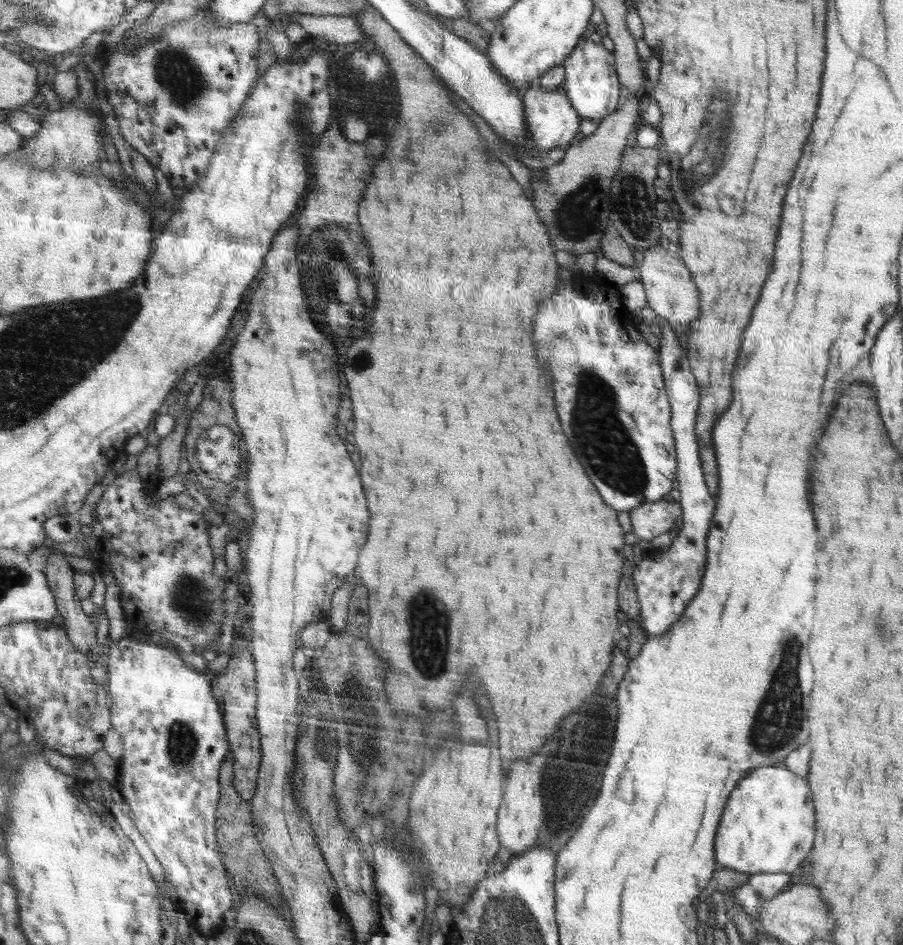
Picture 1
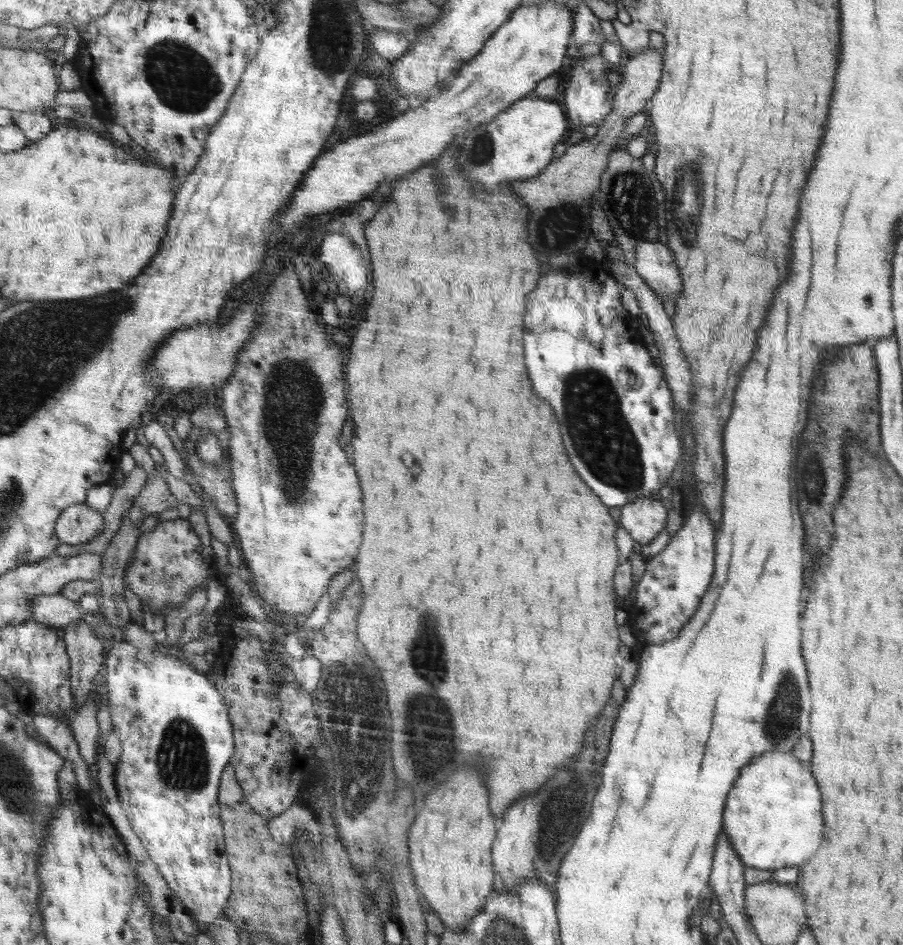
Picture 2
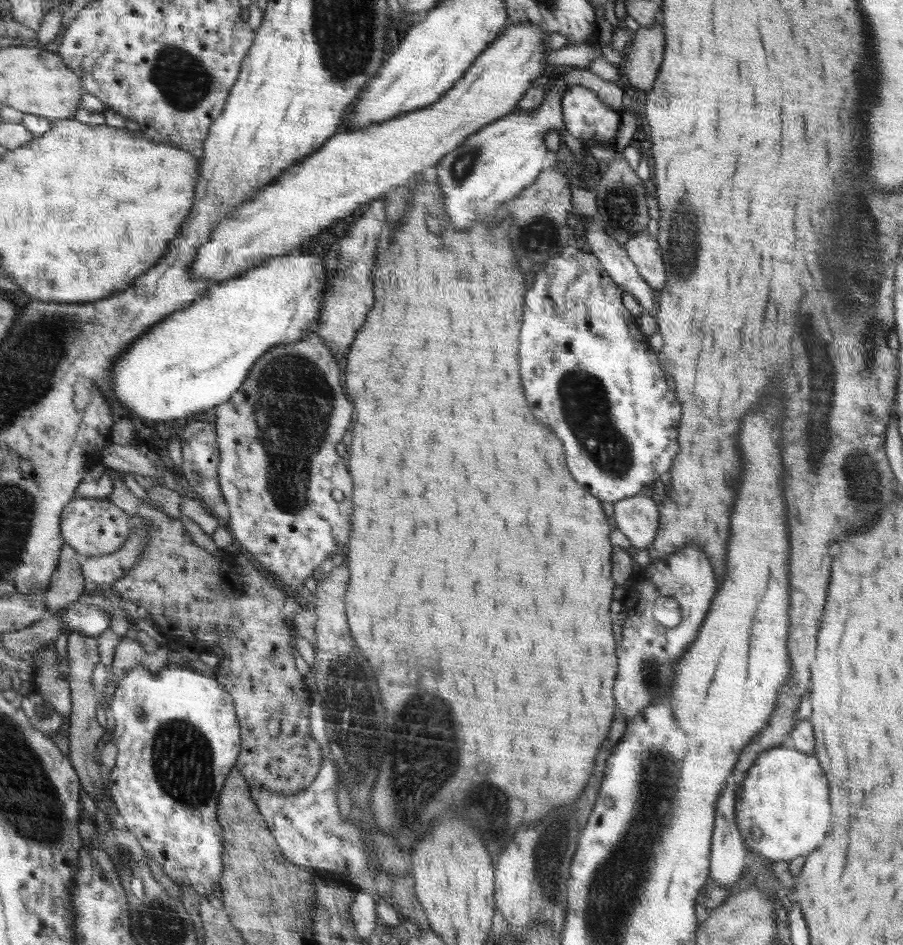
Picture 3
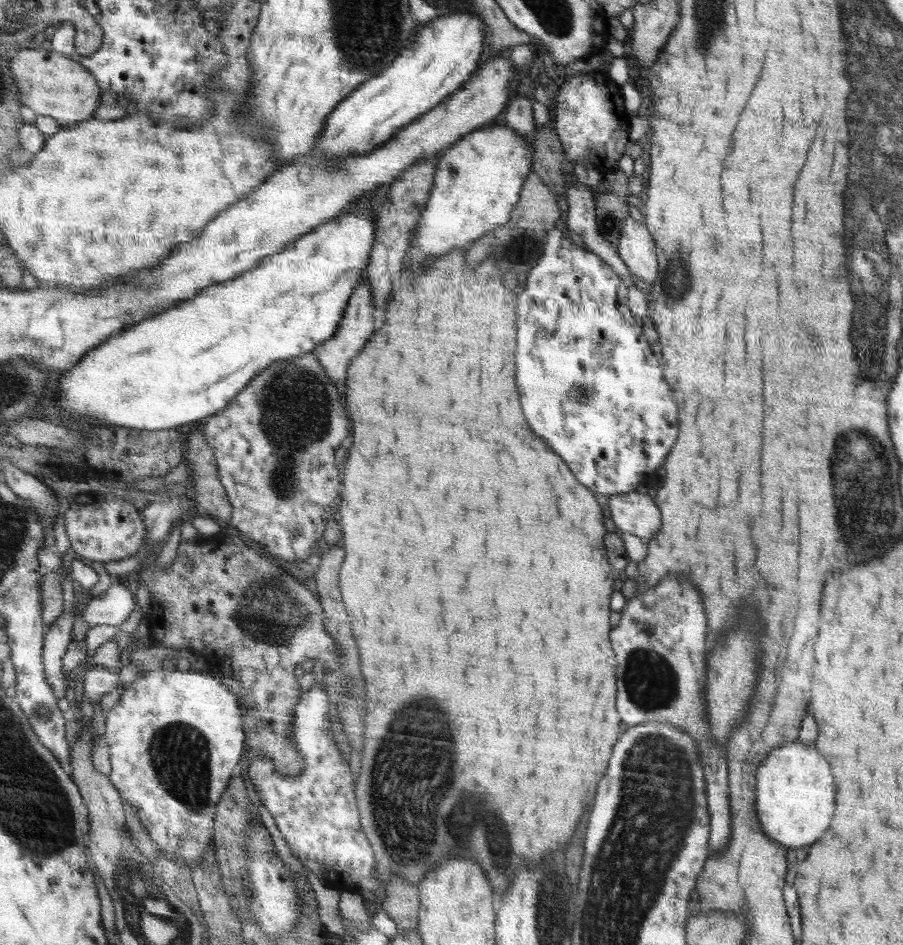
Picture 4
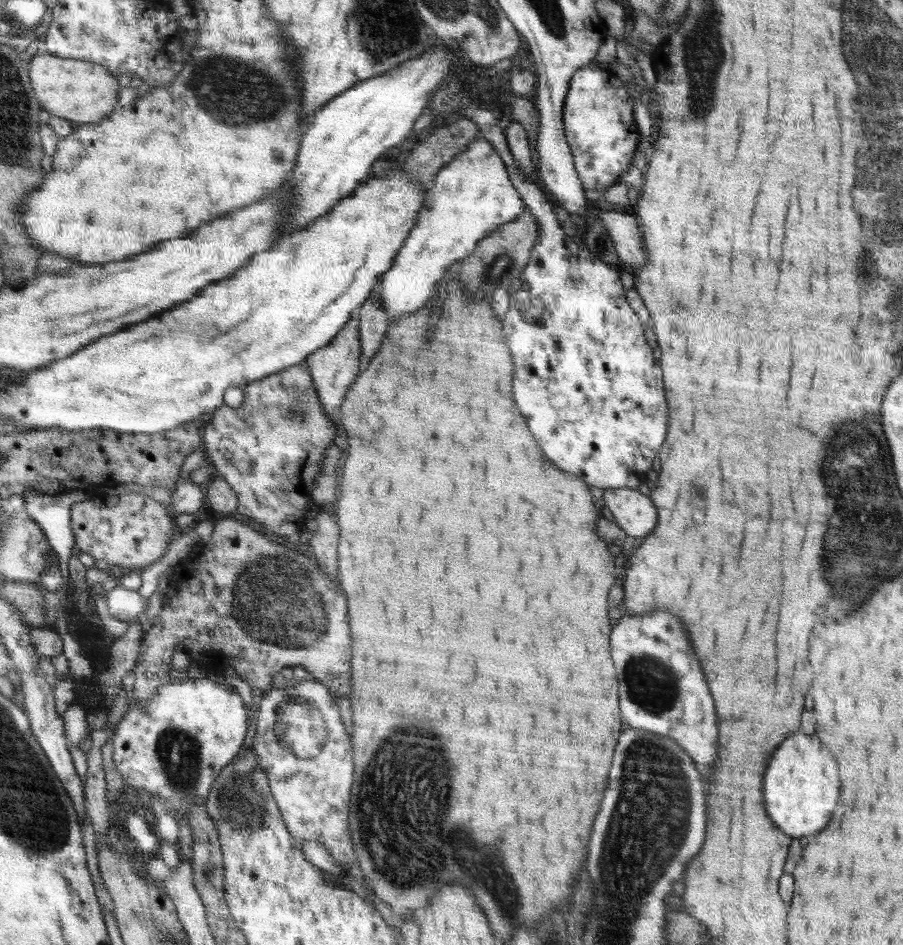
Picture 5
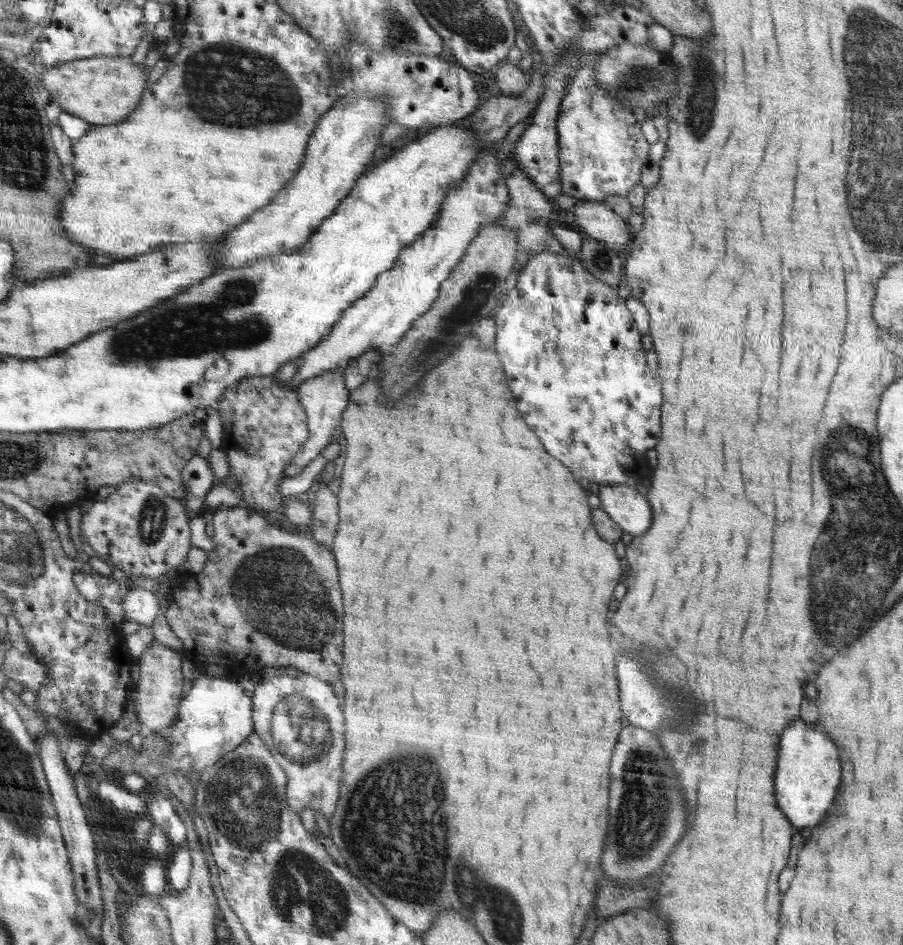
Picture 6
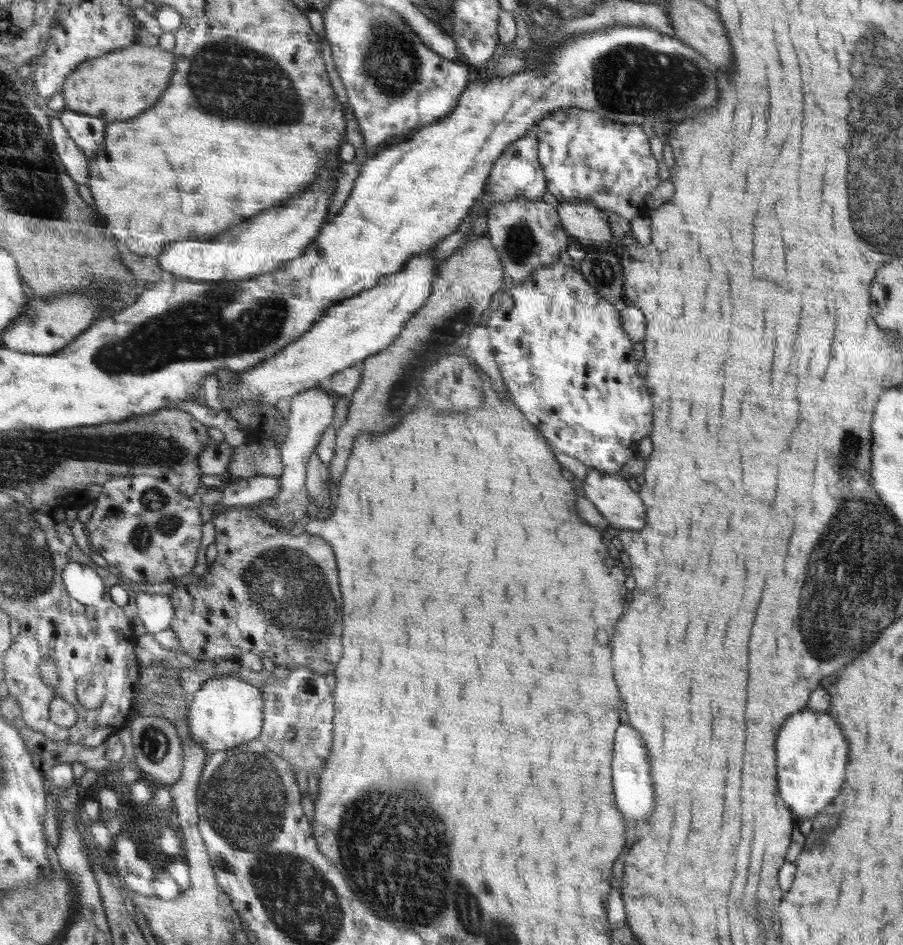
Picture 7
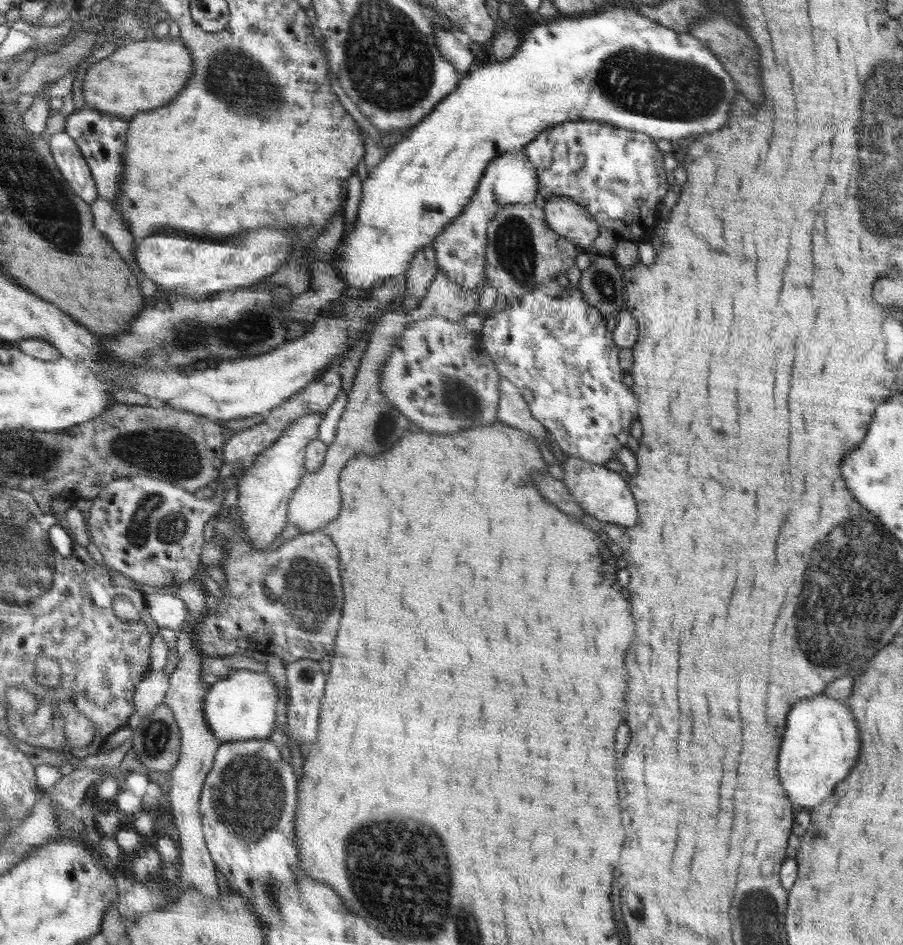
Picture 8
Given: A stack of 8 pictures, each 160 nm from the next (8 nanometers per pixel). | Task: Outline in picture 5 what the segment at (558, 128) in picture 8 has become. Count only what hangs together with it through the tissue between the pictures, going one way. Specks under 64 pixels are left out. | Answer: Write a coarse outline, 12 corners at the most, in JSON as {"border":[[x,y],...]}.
{"border":[[612,70],[573,74],[565,138],[585,190],[618,185],[640,130]]}

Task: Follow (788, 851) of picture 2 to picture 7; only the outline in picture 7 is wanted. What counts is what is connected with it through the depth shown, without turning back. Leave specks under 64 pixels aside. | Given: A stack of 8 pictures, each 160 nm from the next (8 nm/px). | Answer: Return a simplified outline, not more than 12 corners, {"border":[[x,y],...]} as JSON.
{"border":[[794,714],[778,786],[814,818],[844,784],[848,742],[828,714]]}

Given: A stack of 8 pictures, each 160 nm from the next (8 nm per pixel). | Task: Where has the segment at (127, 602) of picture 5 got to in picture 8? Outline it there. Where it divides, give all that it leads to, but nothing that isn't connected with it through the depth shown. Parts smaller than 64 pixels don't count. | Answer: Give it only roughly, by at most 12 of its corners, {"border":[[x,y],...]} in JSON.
{"border":[[174,590],[148,598],[156,629],[179,632],[189,618]]}

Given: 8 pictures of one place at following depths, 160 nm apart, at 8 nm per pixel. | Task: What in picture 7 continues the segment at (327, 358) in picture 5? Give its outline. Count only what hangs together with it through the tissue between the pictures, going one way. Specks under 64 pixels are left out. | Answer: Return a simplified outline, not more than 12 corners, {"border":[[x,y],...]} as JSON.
{"border":[[330,392],[292,398],[289,432],[279,447],[278,496],[262,500],[279,529],[303,518],[305,478],[333,422]]}

